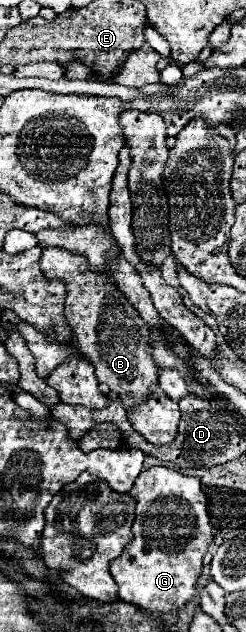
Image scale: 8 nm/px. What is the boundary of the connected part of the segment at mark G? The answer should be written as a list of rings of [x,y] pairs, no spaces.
[[[153,466],[137,476],[133,488],[129,490],[129,496],[135,500],[135,524],[131,528],[133,538],[131,544],[127,544],[127,548],[121,552],[121,556],[111,562],[111,574],[119,586],[119,598],[145,612],[179,610],[197,594],[203,556],[215,540],[215,526],[211,524],[207,512],[207,496],[203,492],[201,480],[165,466]]]

